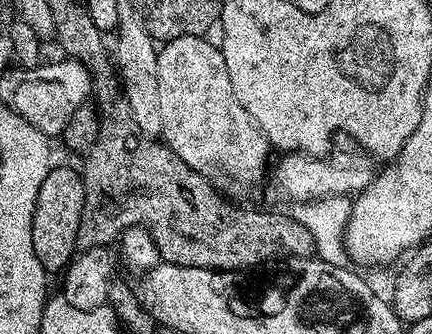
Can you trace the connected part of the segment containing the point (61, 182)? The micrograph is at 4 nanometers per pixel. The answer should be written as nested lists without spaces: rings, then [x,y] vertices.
[[[55,165],[44,176],[44,184],[40,184],[40,196],[36,196],[36,212],[32,216],[32,248],[36,248],[36,260],[48,272],[65,271],[74,260],[85,195],[81,173],[75,167],[73,170],[70,166]]]

